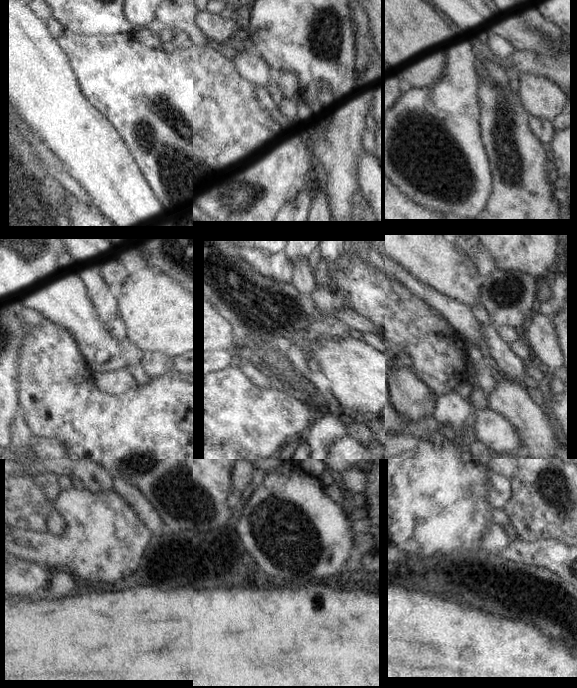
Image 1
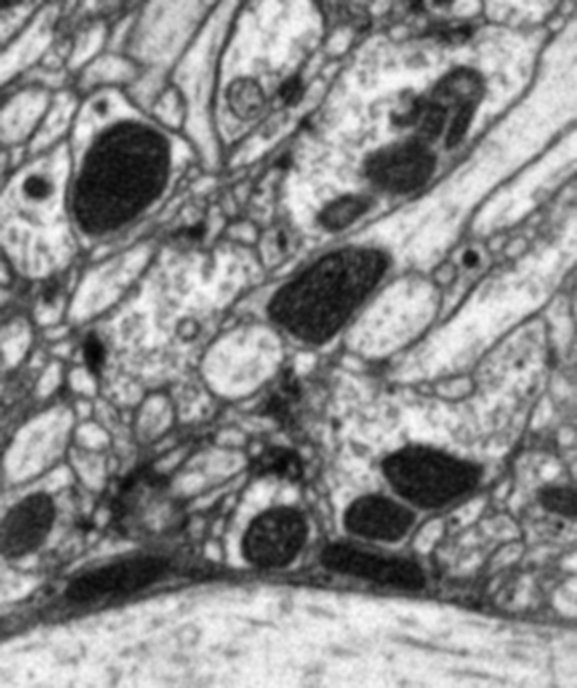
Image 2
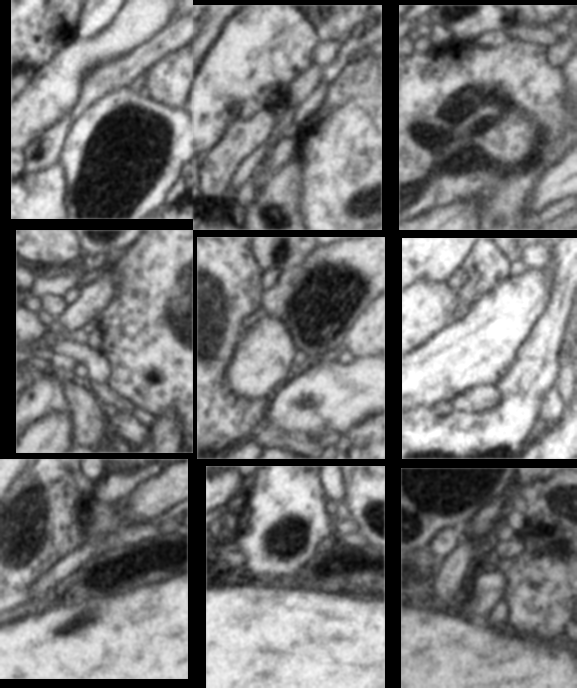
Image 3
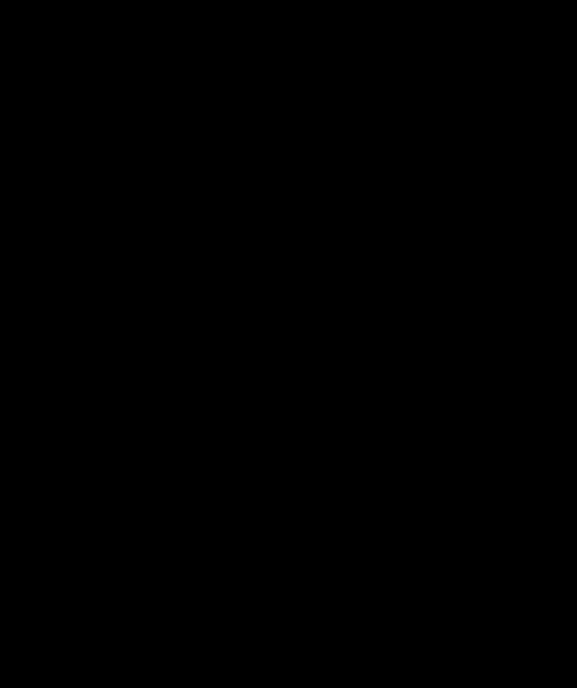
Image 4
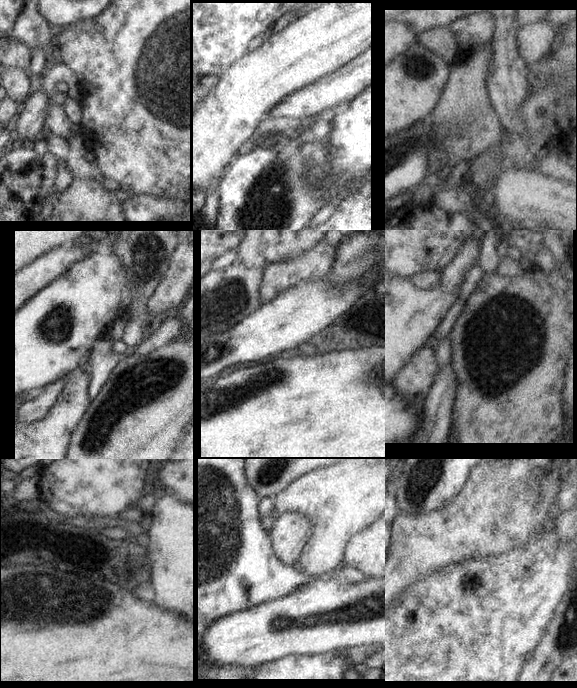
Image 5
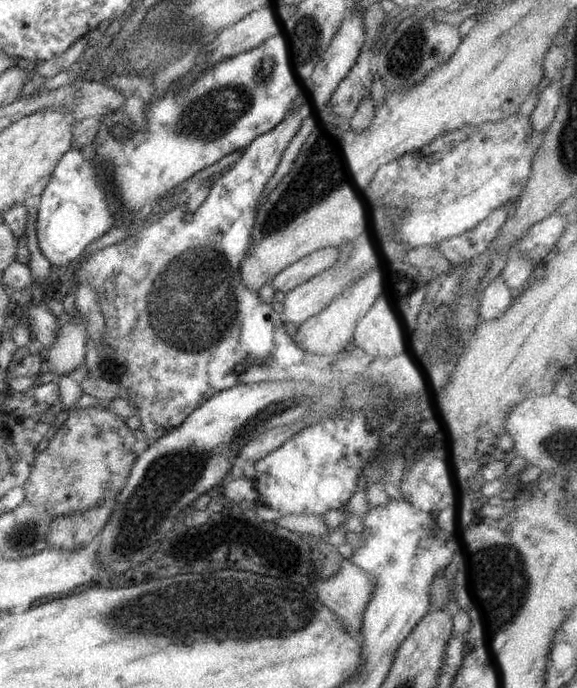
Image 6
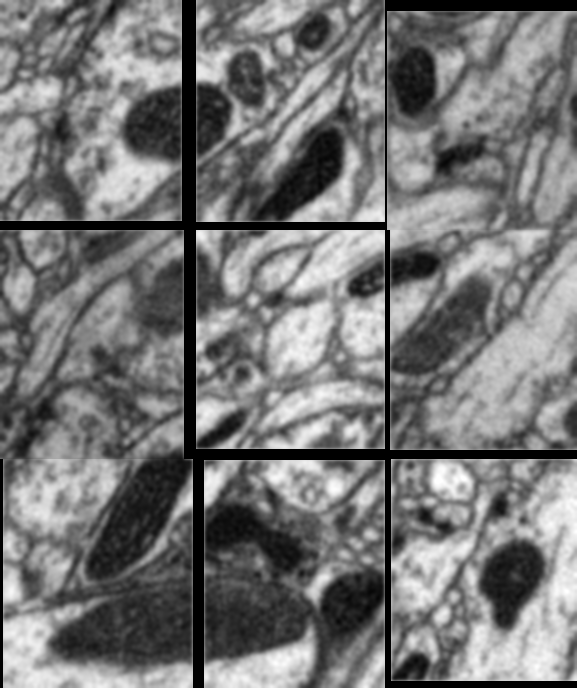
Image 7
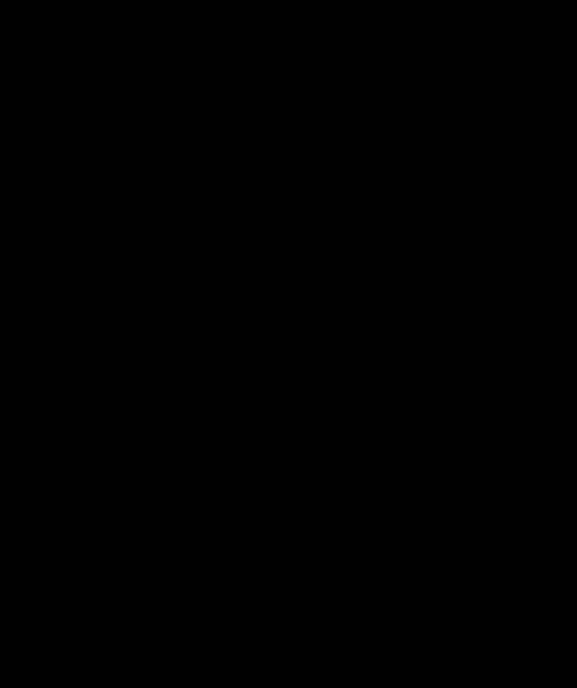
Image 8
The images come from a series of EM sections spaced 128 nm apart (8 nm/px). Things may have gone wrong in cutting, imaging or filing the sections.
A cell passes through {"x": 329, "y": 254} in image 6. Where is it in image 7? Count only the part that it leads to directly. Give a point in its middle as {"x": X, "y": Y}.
{"x": 275, "y": 274}

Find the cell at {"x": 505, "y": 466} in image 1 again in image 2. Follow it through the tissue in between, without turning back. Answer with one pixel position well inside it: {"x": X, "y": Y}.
{"x": 91, "y": 468}

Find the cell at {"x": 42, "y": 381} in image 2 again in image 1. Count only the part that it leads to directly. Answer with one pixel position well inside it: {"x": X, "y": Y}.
{"x": 514, "y": 368}

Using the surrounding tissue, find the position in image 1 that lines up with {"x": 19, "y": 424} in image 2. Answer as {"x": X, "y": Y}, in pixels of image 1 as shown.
{"x": 554, "y": 418}

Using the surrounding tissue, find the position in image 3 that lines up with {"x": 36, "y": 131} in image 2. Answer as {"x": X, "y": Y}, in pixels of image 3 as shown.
{"x": 44, "y": 123}

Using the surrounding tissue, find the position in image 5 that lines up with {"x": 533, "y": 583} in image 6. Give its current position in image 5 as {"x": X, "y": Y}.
{"x": 544, "y": 333}

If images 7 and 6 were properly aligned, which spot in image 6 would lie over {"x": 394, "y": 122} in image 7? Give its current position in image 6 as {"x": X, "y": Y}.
{"x": 380, "y": 116}

